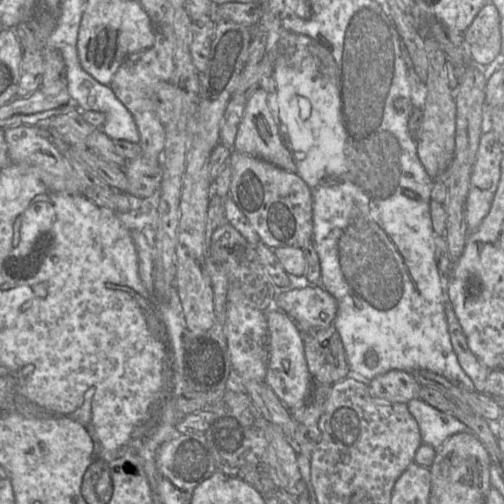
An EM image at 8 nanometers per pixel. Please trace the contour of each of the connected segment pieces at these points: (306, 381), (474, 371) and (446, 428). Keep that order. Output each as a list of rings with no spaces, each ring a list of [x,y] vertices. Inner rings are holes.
[[[272,307],[266,312],[269,327],[269,360],[265,382],[287,408],[301,407],[310,395],[312,377],[304,352],[304,336],[283,311]]]
[[[444,294],[444,308],[453,350],[464,372],[472,380],[475,391],[484,394],[484,386],[490,369],[470,350],[467,338],[453,310],[448,295]]]
[[[420,398],[410,400],[408,410],[417,421],[422,443],[438,450],[454,434],[470,429],[451,414],[427,404]]]

